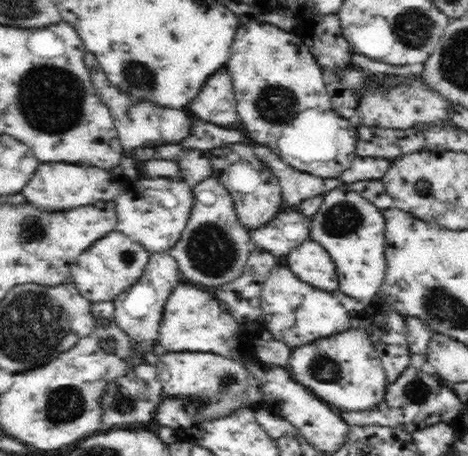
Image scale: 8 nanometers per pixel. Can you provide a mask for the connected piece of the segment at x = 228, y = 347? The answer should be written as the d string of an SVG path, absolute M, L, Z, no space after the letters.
M183 282L171 293L165 305L165 316L162 318L157 341L166 352L215 353L236 358L247 346L248 340L245 338L249 338L248 334L240 328L229 311L219 306L213 292L207 290L197 284Z

